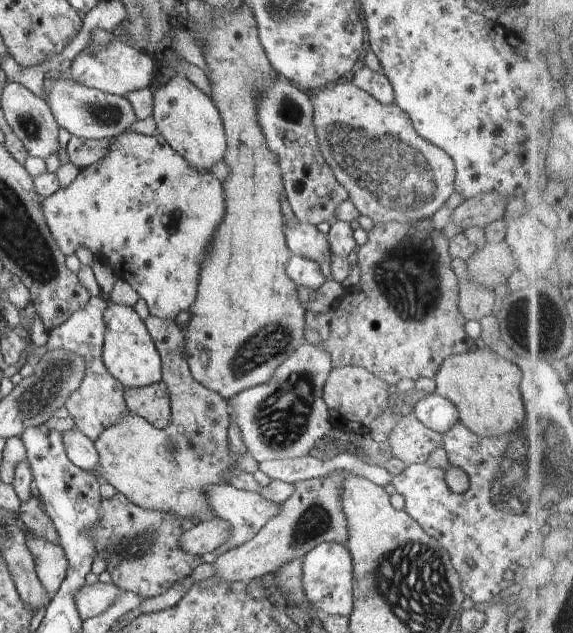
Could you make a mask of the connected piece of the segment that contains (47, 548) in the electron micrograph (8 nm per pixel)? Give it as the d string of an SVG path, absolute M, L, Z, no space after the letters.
M29 536L27 549L33 557L35 572L45 591L51 596L60 589L68 567L65 549L60 543L50 543L45 539L35 541L39 537Z

